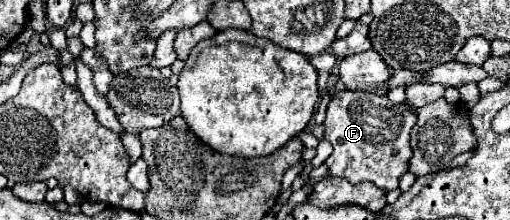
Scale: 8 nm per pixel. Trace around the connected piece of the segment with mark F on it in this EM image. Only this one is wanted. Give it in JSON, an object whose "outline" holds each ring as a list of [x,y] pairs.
{"outline":[[[342,90],[328,102],[324,124],[324,138],[334,146],[334,152],[326,160],[332,176],[344,176],[352,182],[368,180],[386,190],[398,188],[398,180],[408,172],[412,156],[410,130],[416,124],[416,114],[412,110],[372,92]]]}

